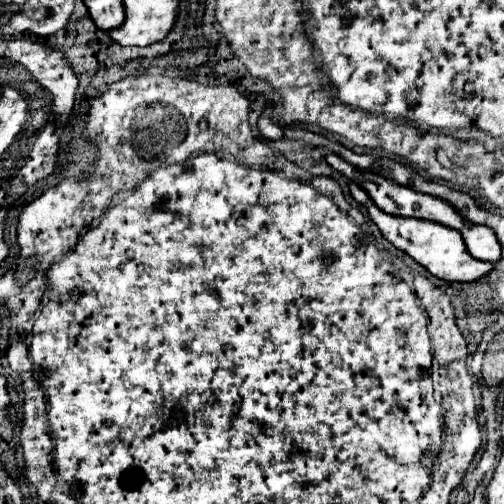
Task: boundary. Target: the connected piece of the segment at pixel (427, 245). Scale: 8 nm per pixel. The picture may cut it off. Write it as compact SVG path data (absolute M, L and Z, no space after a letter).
M350 184L350 192L354 196L356 202L366 204L368 214L372 218L372 222L380 228L382 236L386 240L390 240L396 248L400 248L402 252L406 252L408 256L412 256L420 266L424 266L432 276L438 276L442 280L448 282L474 282L484 278L486 274L490 274L490 270L494 268L492 264L484 264L476 258L472 258L462 242L460 232L450 230L448 226L436 224L436 222L428 222L428 220L418 220L418 218L398 218L398 216L388 216L386 212L382 212L380 208L376 208L376 204L372 204L372 200L368 198L368 194L356 186Z

